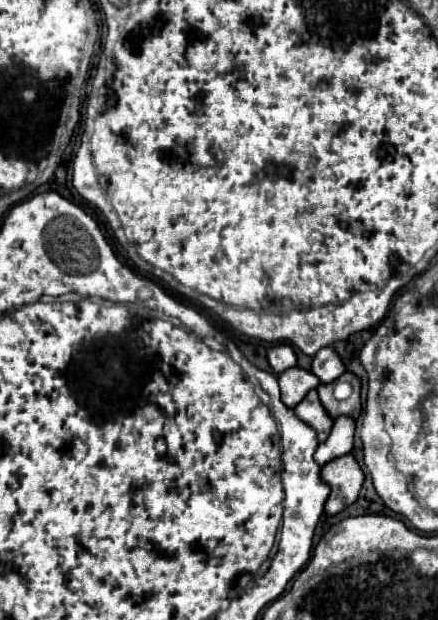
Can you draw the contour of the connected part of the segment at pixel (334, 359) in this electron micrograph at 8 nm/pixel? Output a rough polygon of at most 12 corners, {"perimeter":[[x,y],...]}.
{"perimeter":[[328,346],[314,356],[312,374],[322,384],[344,374],[340,356]]}

